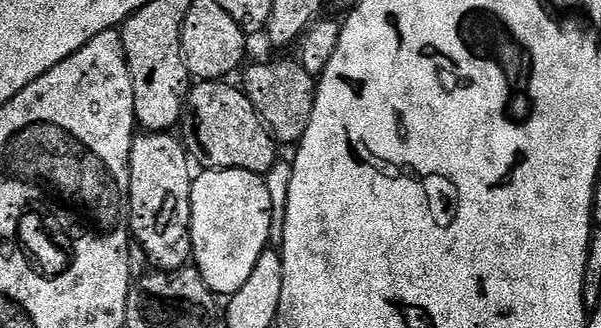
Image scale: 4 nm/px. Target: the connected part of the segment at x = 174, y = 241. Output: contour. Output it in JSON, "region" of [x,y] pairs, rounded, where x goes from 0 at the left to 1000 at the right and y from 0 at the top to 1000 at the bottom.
{"region":[[[231,405],[221,433],[216,524],[216,707],[261,826],[295,829],[319,787],[319,494],[285,405]]]}

